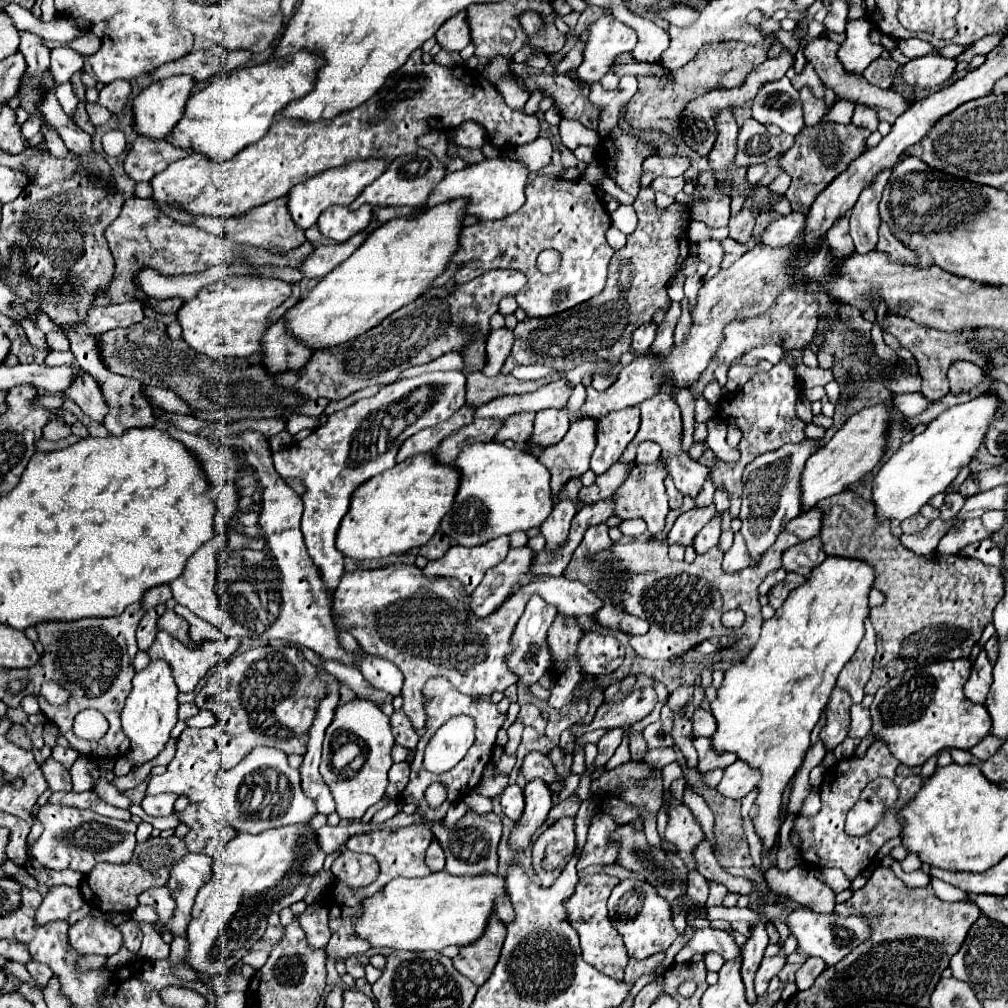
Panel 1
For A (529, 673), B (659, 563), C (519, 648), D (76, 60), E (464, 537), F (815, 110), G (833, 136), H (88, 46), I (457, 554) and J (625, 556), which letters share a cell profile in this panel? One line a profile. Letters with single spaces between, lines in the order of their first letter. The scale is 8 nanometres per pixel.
A C
B J
D
E
F
G
H
I

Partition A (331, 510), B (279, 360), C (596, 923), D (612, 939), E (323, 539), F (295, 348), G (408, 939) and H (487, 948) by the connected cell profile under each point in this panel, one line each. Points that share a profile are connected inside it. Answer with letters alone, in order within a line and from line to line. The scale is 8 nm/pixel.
A E
B F
C D
G
H

